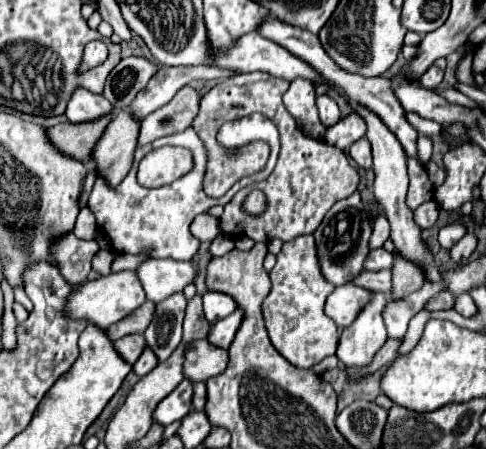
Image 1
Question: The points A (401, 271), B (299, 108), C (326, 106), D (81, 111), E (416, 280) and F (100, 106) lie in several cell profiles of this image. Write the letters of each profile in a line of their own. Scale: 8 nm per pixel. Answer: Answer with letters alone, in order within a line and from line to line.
A E
B
C
D F

